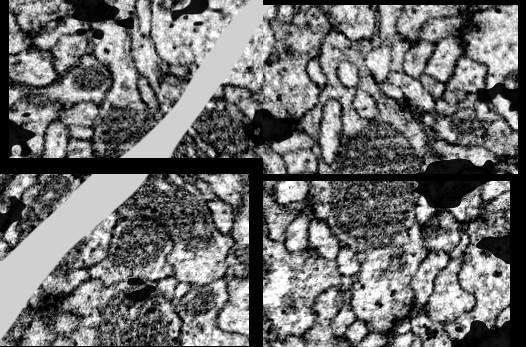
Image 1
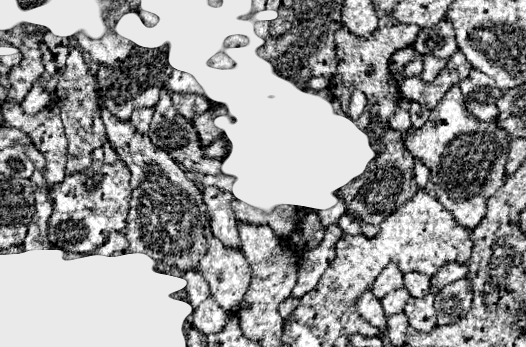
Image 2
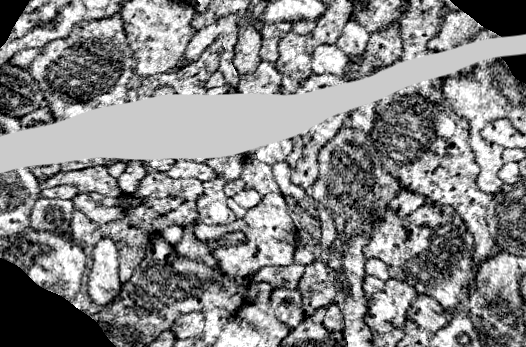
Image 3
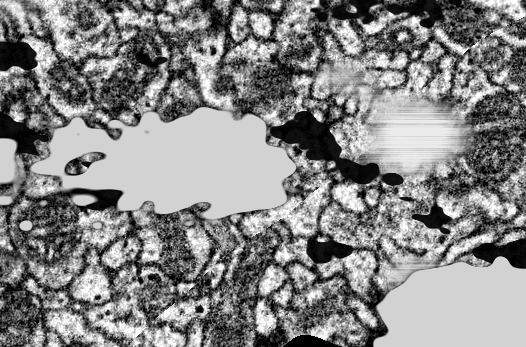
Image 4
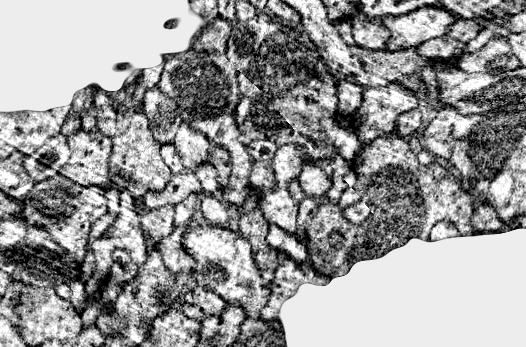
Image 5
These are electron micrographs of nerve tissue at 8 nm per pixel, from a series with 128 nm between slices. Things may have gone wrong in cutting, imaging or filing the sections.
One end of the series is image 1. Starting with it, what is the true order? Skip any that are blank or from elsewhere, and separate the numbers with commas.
1, 2, 3, 4, 5

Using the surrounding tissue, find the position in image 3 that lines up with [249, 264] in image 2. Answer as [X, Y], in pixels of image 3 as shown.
[310, 73]

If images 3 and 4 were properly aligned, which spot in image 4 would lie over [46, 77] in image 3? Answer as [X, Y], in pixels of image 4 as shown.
[517, 107]

